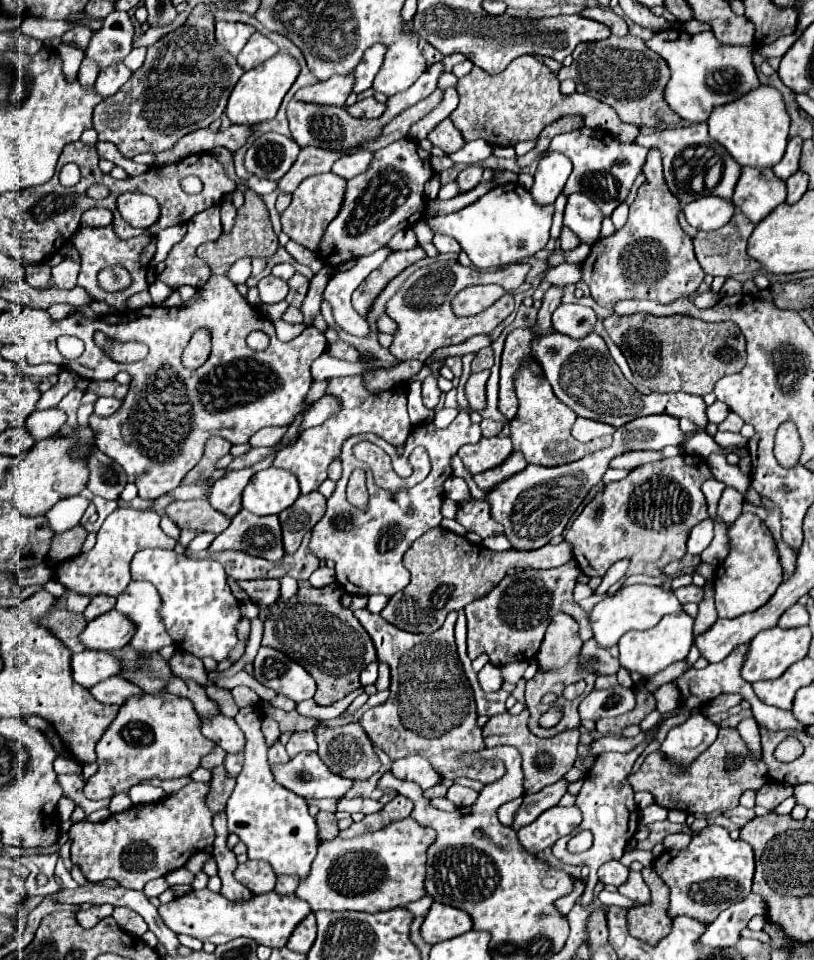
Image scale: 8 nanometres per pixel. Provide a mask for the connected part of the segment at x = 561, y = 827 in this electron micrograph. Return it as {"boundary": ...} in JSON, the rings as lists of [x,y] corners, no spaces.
{"boundary":[[[553,807],[541,813],[533,823],[517,831],[519,843],[533,855],[539,855],[543,849],[551,847],[557,839],[573,833],[581,823],[581,811],[573,807]]]}

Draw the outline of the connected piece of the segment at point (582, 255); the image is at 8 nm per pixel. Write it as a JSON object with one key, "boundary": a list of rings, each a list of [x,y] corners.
{"boundary":[[[581,243],[577,249],[573,249],[573,251],[567,251],[567,263],[583,263],[585,259],[587,259],[587,255],[589,255],[589,251],[591,251],[591,245],[585,245],[585,243]]]}

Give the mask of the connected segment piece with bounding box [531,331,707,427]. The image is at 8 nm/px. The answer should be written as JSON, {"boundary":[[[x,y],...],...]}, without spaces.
{"boundary":[[[551,333],[533,339],[531,343],[531,357],[537,359],[545,379],[551,383],[553,393],[559,401],[575,411],[577,417],[603,421],[615,427],[623,427],[631,419],[645,417],[645,415],[659,415],[667,413],[671,417],[687,417],[695,421],[699,427],[707,425],[705,417],[705,401],[697,395],[689,393],[639,393],[621,373],[605,341],[597,333],[587,333],[583,339],[573,339],[563,333]]]}

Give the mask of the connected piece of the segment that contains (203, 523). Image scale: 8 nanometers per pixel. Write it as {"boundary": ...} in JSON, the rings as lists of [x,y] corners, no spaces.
{"boundary":[[[207,499],[173,501],[165,511],[177,523],[179,529],[195,529],[199,533],[203,531],[221,533],[231,523],[231,517],[215,511]]]}

